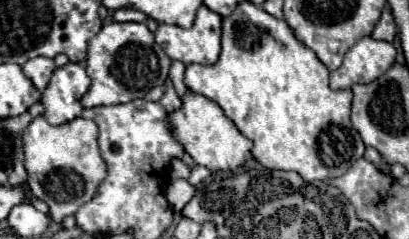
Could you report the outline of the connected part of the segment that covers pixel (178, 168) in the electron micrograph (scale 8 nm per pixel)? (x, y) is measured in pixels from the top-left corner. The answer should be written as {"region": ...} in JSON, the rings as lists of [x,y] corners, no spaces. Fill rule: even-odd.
{"region":[[[173,159],[173,163],[169,165],[169,171],[171,171],[171,179],[187,179],[191,175],[191,169],[181,161],[181,159]]]}

